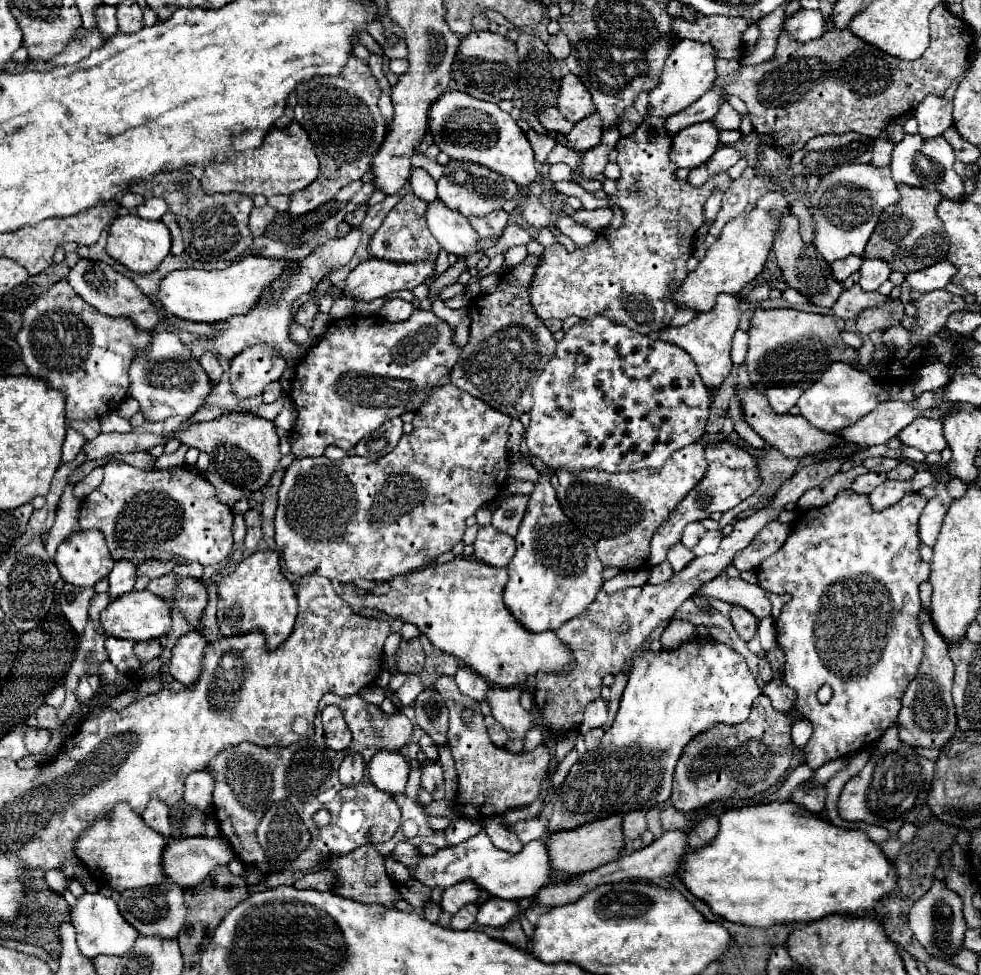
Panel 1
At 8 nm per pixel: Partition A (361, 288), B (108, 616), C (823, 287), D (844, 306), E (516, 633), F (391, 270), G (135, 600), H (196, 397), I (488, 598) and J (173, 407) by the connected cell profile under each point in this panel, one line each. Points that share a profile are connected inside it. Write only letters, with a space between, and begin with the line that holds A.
A F
B G
C
D
E I
H J

